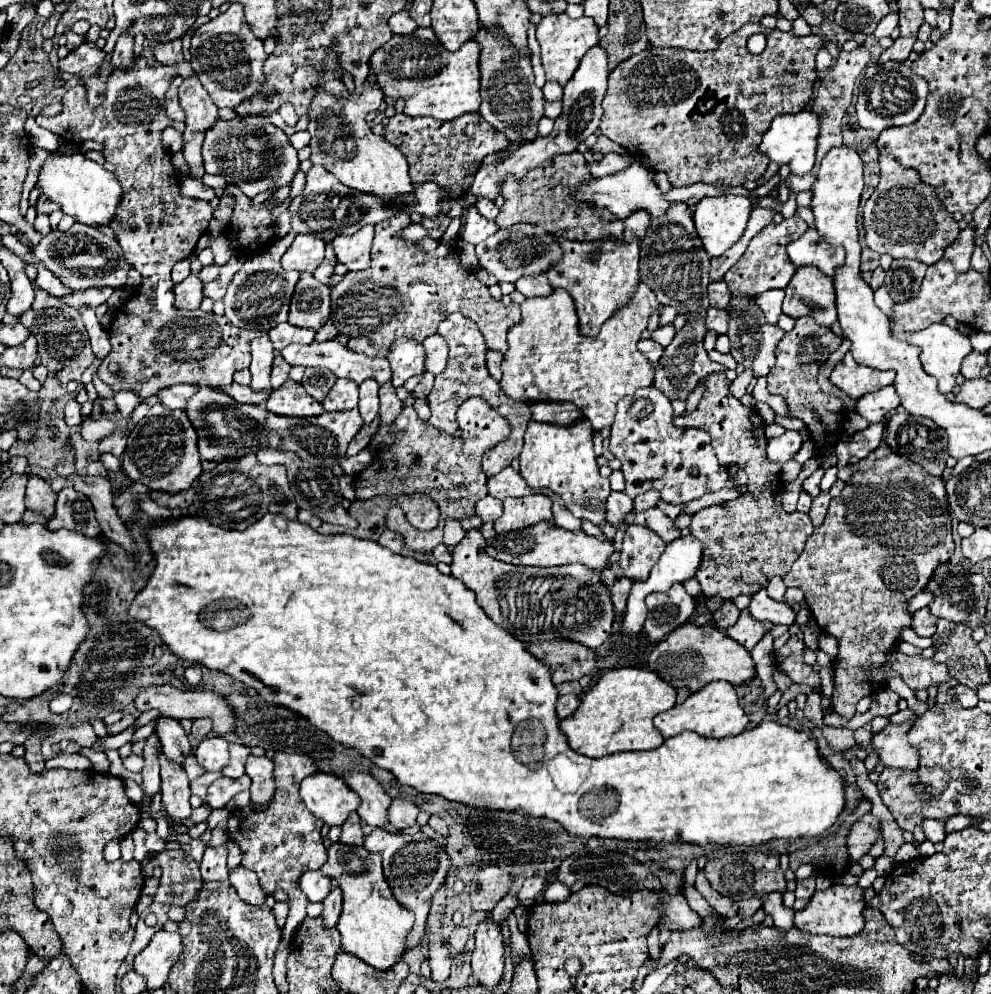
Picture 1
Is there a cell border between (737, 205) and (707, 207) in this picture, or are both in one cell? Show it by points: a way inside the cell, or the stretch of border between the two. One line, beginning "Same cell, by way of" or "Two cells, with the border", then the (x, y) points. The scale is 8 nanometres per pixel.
Same cell, by way of (714, 219)

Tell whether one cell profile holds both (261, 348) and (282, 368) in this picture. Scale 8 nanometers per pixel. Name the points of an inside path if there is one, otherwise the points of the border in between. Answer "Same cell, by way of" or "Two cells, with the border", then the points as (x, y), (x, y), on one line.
Two cells, with the border (273, 389), (273, 386), (271, 385), (271, 371), (275, 357)

